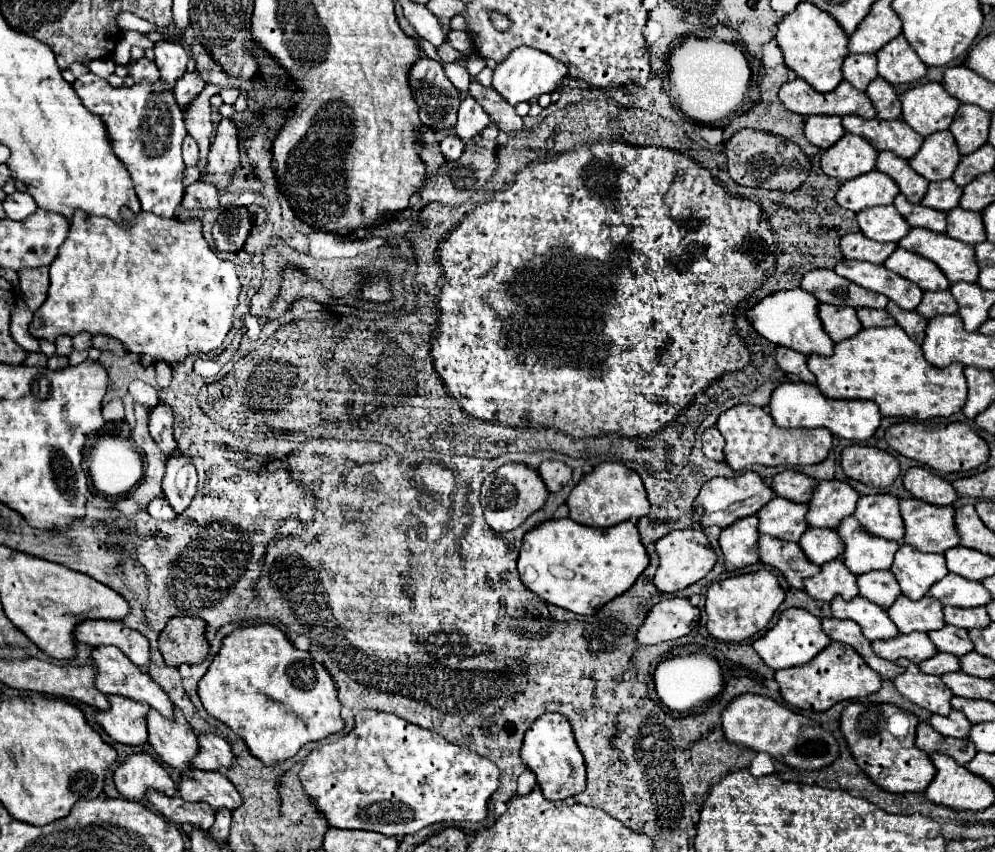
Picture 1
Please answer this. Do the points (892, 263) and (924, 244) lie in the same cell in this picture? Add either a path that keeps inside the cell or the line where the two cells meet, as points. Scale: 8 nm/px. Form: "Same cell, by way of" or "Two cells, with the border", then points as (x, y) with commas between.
Two cells, with the border (899, 247), (934, 262), (944, 273), (944, 276), (948, 278), (951, 285)

